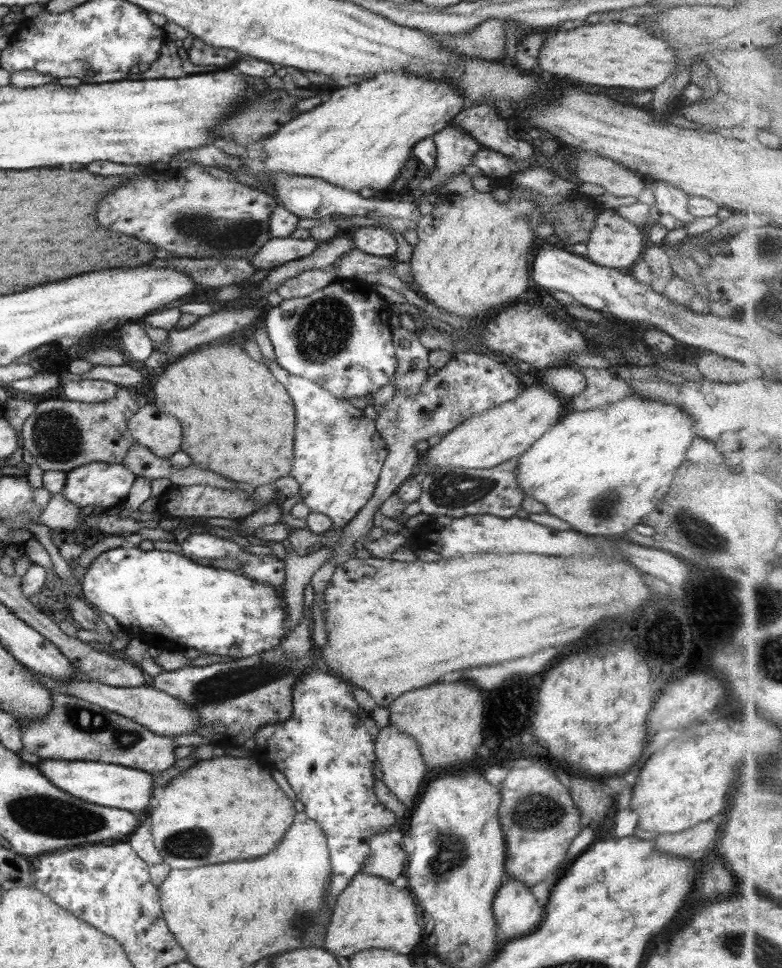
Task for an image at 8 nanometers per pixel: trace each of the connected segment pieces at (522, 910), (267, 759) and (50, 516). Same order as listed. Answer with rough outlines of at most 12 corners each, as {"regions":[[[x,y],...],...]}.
{"regions":[[[503,882],[492,901],[500,941],[536,932],[538,891]],[[306,672],[251,756],[284,773],[330,852],[326,908],[370,838],[381,729],[352,684]],[[52,494],[37,522],[75,534],[82,506]]]}

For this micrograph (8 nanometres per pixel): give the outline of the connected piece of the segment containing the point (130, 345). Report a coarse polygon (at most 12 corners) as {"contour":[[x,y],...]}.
{"contour":[[141,321],[121,322],[130,358],[145,361],[154,346]]}

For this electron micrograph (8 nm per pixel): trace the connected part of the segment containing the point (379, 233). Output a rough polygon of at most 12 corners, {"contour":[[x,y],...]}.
{"contour":[[384,228],[352,230],[356,249],[393,257],[397,243]]}

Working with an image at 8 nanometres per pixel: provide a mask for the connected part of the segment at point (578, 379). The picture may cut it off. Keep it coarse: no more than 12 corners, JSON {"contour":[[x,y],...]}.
{"contour":[[554,366],[540,372],[538,383],[562,398],[586,388],[577,366]]}

